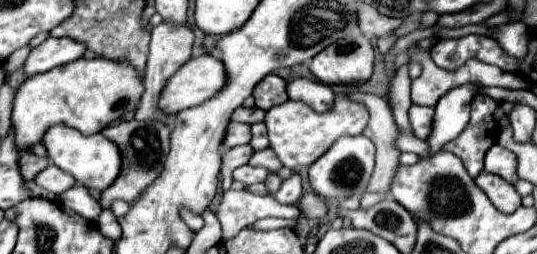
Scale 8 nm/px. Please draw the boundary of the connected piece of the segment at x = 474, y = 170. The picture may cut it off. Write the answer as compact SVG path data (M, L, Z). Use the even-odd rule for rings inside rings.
M476 94L470 102L470 122L464 128L464 132L448 142L444 150L456 154L462 162L466 172L476 178L484 168L484 156L488 148L498 138L498 124L494 122L494 110L498 102L490 96Z

